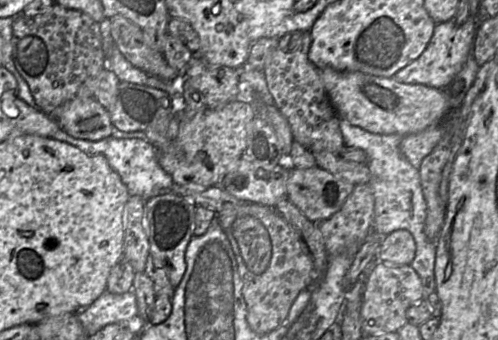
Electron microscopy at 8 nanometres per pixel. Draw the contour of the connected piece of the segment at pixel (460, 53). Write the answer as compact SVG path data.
M470 16L462 25L457 25L453 20L436 24L433 36L424 52L417 59L399 70L392 78L400 83L422 84L437 89L445 89L462 70L471 51L473 53L473 42L478 25L477 20L478 18Z

